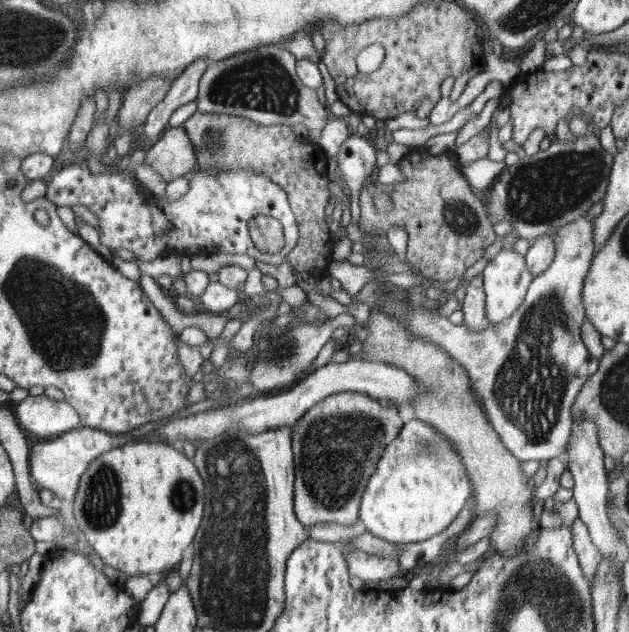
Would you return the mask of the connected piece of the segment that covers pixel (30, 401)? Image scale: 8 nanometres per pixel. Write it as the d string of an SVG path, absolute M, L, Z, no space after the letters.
M45 394L26 395L16 407L20 428L38 437L61 434L81 427L81 417L64 399L52 400Z

